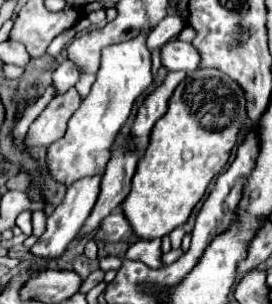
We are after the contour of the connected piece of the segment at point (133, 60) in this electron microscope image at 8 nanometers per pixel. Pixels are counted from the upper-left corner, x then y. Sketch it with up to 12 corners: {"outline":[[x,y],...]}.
{"outline":[[148,33],[102,49],[90,95],[48,147],[72,185],[104,173],[116,133],[152,83]]}

